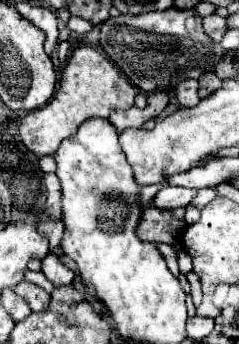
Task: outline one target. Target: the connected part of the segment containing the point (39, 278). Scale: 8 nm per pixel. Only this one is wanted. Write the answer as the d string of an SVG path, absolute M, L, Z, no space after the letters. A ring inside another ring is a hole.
M27 269L27 275L29 275L29 279L27 279L27 281L31 281L31 283L39 285L39 287L41 287L41 289L45 289L47 293L53 293L53 289L55 289L55 287L51 285L51 281L49 281L41 271L37 273L37 271L29 271L29 269Z

